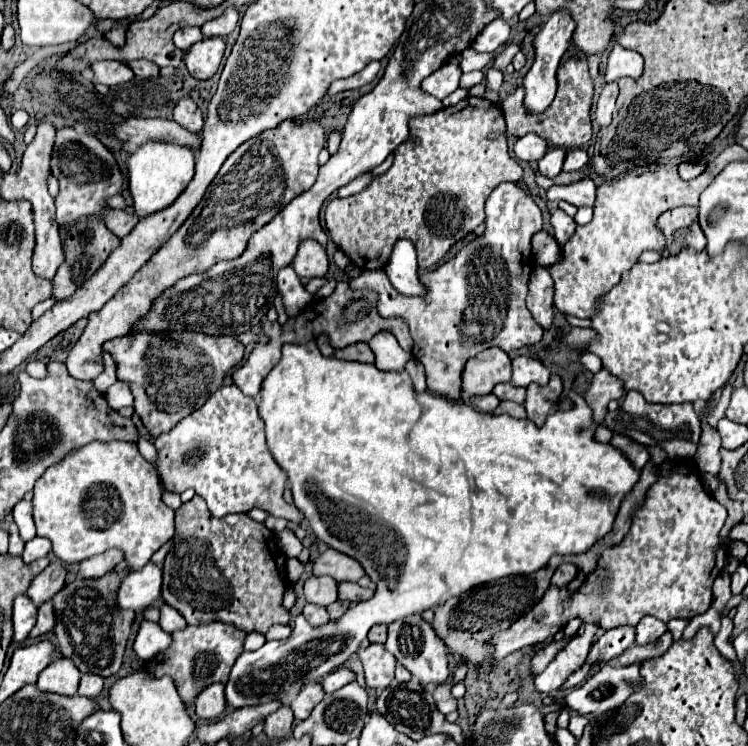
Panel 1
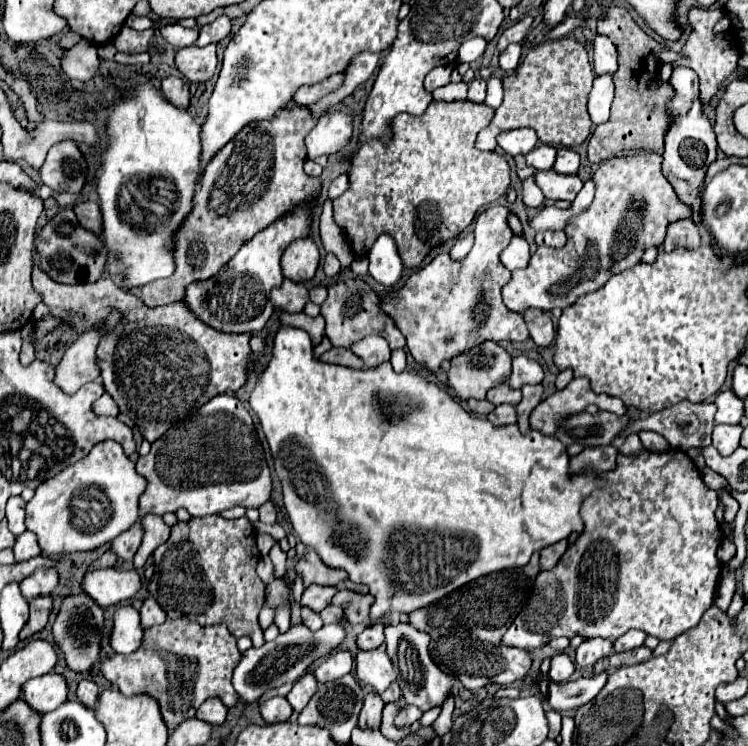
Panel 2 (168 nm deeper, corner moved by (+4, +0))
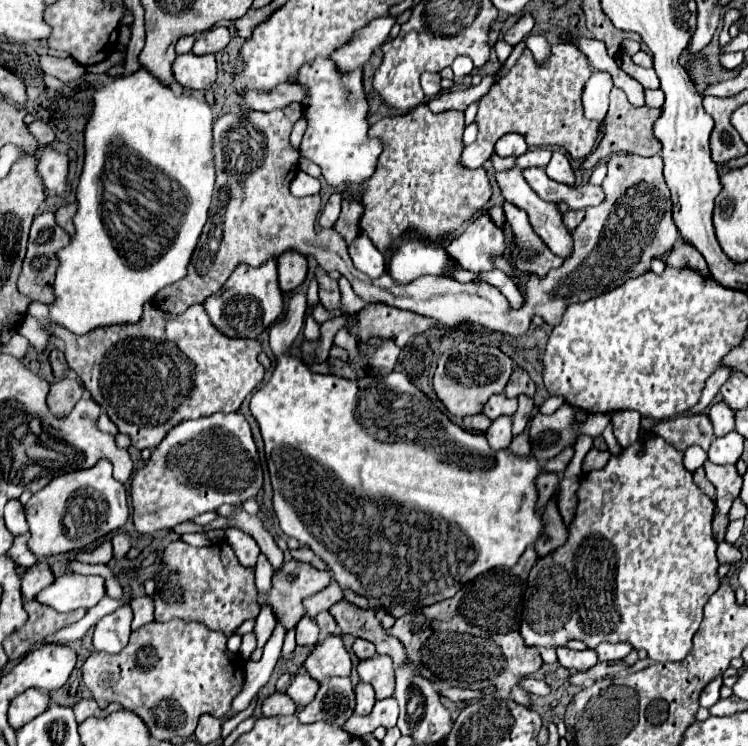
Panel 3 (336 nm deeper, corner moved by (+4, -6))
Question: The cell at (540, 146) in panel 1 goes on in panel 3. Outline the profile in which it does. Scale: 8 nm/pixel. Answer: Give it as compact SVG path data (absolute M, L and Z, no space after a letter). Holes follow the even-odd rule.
M507 134L507 136L499 138L495 144L495 154L501 158L507 158L507 156L517 158L525 152L527 152L527 142L525 142L525 136L521 136L521 134Z

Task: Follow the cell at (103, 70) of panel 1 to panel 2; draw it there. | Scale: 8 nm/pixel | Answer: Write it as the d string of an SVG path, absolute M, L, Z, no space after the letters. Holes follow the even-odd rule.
M81 40L73 48L65 50L65 54L61 58L61 70L69 78L77 78L77 80L93 78L97 74L97 66L99 66L97 46L93 46L87 40Z

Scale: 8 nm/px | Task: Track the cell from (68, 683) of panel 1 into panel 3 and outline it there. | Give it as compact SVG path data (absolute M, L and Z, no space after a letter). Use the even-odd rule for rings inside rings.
M31 688L17 696L9 708L9 724L19 730L23 724L31 722L31 718L39 716L43 710L51 706L51 696L39 688Z

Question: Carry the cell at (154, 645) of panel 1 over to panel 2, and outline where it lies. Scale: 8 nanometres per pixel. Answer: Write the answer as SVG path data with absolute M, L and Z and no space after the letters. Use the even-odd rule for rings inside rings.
M119 606L113 612L113 628L109 636L109 646L115 652L131 654L141 646L143 628L139 624L139 612L133 606Z

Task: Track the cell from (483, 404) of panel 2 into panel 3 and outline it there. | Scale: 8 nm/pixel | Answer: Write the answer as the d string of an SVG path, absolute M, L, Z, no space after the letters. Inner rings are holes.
M473 414L473 416L463 418L463 424L465 424L465 428L473 428L473 430L479 430L479 432L485 432L491 426L491 420L485 414Z

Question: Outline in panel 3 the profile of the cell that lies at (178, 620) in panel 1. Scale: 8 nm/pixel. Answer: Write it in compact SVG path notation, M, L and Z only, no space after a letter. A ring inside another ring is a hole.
M133 598L129 606L133 608L133 614L135 614L135 618L133 618L133 630L139 630L141 626L145 626L145 624L149 624L149 622L155 620L153 618L151 598Z

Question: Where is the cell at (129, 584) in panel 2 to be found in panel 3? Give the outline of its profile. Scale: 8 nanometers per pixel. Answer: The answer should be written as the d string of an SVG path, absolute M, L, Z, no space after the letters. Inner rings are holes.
M61 574L49 588L39 592L35 600L59 612L69 612L77 608L93 608L105 596L105 580L101 576Z

